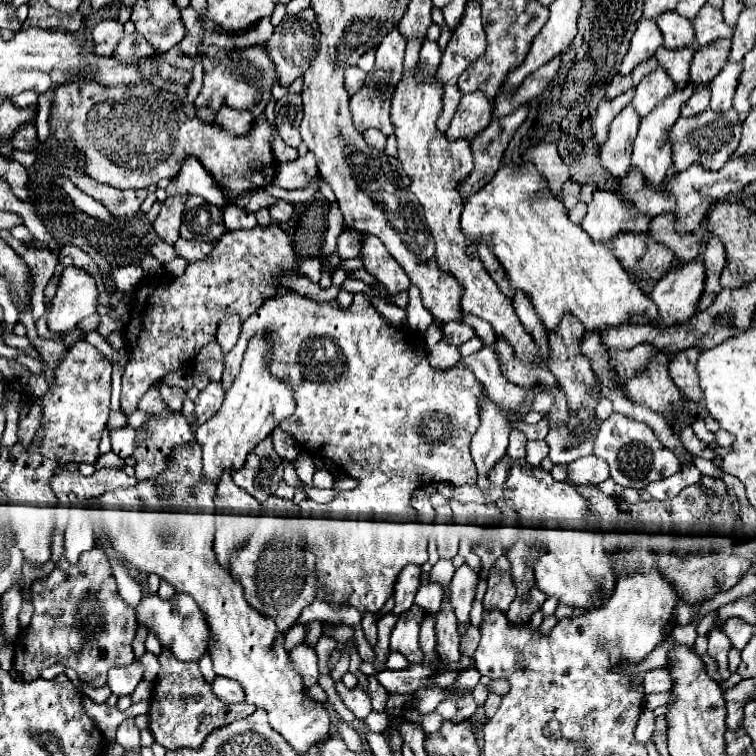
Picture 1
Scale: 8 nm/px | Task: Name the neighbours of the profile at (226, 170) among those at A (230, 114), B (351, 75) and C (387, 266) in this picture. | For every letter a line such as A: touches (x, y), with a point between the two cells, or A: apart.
A: touches (232, 132)
B: apart
C: apart

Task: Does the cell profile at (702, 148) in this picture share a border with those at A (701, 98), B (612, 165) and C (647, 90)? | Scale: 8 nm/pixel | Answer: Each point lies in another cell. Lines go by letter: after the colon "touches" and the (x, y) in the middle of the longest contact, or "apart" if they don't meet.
A: touches (695, 115)
B: apart
C: apart

